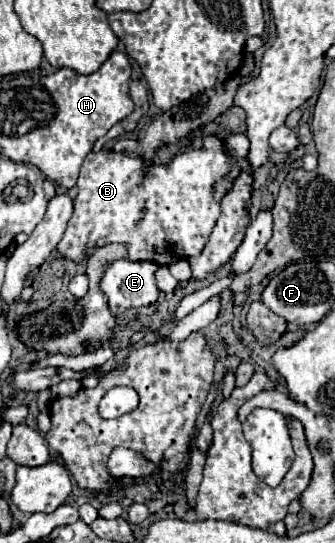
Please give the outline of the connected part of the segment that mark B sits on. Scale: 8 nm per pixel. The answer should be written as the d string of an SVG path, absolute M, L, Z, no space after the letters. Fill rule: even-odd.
M219 134L203 136L201 148L177 154L169 164L145 164L139 156L115 154L107 148L103 148L101 152L91 152L79 172L79 194L75 198L75 212L69 220L63 240L57 246L59 254L73 262L81 262L85 250L111 242L121 242L127 244L129 258L135 262L175 264L185 256L199 256L205 248L209 232L213 230L221 214L220 204L215 200L215 184L233 172L233 164L235 160L227 152L225 140Z

